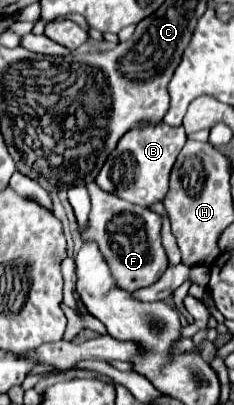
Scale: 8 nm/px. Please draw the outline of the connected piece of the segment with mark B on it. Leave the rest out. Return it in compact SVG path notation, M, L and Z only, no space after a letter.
M164 122L156 126L142 126L142 130L130 130L124 134L116 146L116 150L108 156L104 162L96 184L104 192L112 192L122 200L128 200L132 204L140 204L144 208L162 202L168 194L168 182L170 182L170 170L174 166L176 156L180 154L182 146L186 142L186 132L182 126L172 128Z

